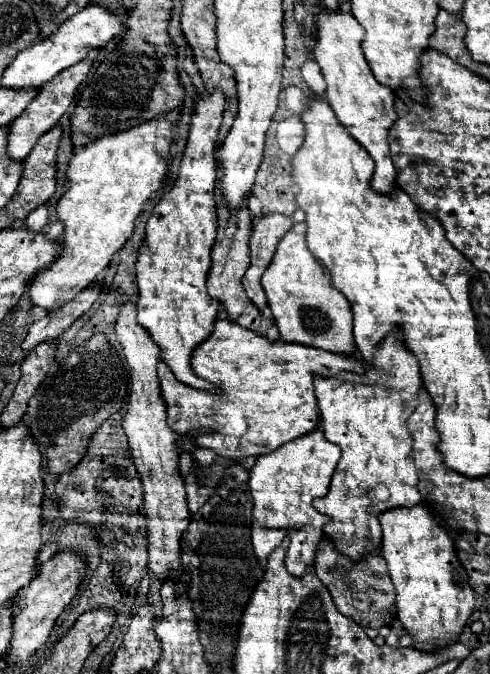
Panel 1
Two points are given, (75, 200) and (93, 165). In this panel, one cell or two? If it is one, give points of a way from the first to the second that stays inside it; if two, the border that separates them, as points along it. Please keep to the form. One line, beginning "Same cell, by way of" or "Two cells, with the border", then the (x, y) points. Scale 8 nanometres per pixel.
Same cell, by way of (92, 186)

